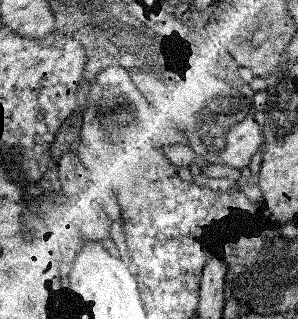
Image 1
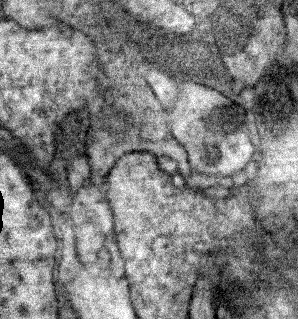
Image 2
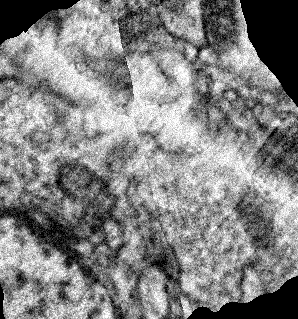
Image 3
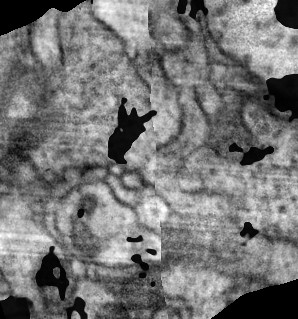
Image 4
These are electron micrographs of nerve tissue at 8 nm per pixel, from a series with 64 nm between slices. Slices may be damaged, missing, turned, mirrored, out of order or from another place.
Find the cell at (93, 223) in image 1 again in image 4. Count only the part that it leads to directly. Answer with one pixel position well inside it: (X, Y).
(173, 34)

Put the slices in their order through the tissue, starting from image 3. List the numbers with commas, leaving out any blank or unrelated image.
3, 4, 2, 1

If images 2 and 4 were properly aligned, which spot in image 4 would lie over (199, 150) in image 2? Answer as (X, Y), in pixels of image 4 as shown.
(105, 205)

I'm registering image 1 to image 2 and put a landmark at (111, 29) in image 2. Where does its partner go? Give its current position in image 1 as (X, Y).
(104, 38)

